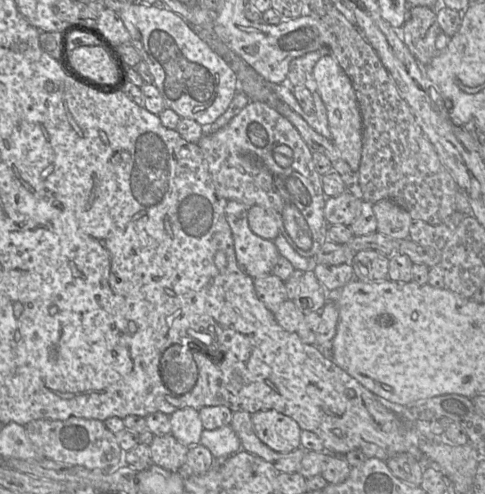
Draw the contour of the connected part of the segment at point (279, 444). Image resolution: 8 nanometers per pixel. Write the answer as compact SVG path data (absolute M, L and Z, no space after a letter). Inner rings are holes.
M261 410L251 414L254 432L269 448L289 453L301 446L301 428L291 417L276 410Z

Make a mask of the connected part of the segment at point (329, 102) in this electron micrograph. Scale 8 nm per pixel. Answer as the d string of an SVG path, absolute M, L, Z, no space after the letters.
M331 54L324 55L318 60L312 78L327 111L330 139L350 168L357 172L362 153L362 118L352 83Z

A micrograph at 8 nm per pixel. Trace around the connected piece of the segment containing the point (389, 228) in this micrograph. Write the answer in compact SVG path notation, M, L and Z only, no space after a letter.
M380 200L371 205L377 220L378 233L395 240L409 238L413 219L405 209L389 200Z

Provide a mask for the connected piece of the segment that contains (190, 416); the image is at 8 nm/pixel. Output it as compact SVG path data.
M186 407L170 415L171 435L181 444L190 447L200 444L201 433L204 429L199 412Z

